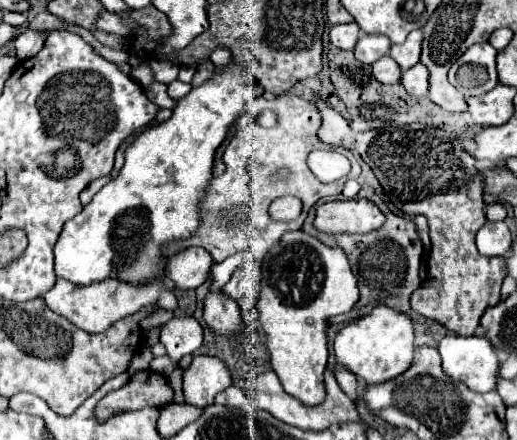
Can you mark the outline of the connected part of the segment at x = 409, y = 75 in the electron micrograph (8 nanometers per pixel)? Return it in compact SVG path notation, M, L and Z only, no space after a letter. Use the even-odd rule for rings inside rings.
M417 63L415 67L403 71L403 75L401 75L401 83L403 83L403 87L407 89L409 95L423 97L423 95L427 95L427 91L429 91L427 77L429 77L427 67L425 67L423 63Z

